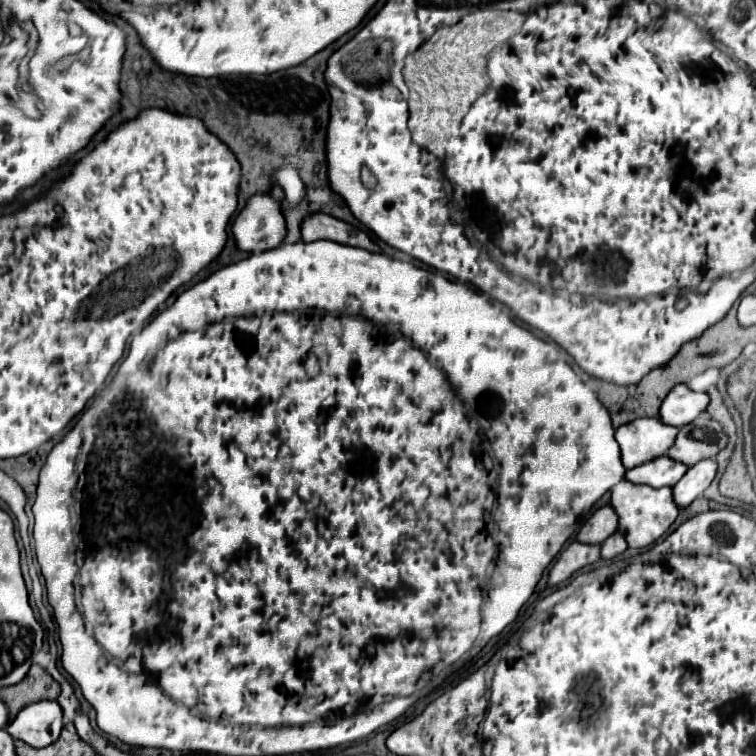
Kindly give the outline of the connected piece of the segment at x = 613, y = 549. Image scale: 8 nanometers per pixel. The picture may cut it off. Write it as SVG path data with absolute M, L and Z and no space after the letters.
M617 531L617 533L613 533L611 537L607 537L607 539L601 543L601 559L607 559L607 561L609 561L609 559L621 555L625 549L627 549L625 537Z

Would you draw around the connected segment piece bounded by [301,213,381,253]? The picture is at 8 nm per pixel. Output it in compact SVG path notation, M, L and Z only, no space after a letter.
M315 213L307 217L301 225L301 233L303 233L303 241L327 239L341 245L349 245L349 247L359 247L371 253L381 253L381 247L369 237L365 229L351 227L349 223L339 221L325 213Z

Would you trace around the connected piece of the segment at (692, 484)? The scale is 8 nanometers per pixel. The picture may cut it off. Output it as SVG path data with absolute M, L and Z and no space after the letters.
M703 459L697 465L689 467L687 473L681 477L681 481L677 481L677 485L673 485L673 499L677 503L679 509L687 507L689 503L693 503L713 481L717 471L717 463L711 459Z

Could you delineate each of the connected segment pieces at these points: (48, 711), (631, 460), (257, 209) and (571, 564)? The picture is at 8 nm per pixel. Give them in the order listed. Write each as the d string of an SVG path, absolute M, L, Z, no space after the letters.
M39 701L37 705L27 705L7 727L13 739L19 739L35 749L43 749L57 741L61 729L63 713L57 701Z
M635 419L615 431L621 447L621 461L625 469L647 463L665 455L677 437L677 427L669 427L659 419Z
M273 187L267 195L257 195L249 199L245 209L231 225L231 233L239 251L261 253L283 243L287 231L285 219L279 209L281 199L283 191L279 187Z
M573 541L557 559L557 563L549 571L549 585L557 585L567 581L573 573L583 569L585 565L593 565L599 561L599 545L585 545Z

